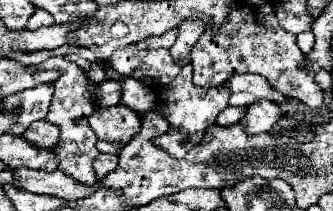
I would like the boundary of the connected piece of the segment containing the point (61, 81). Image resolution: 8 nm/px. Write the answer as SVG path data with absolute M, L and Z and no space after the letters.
M49 57L47 61L43 61L39 65L39 69L61 69L63 71L63 75L55 81L55 93L53 93L53 101L51 101L51 107L47 113L47 119L61 129L61 137L59 137L57 145L53 147L53 153L59 159L59 171L63 171L65 175L73 177L75 181L79 181L83 185L93 185L97 181L97 177L93 173L93 161L99 155L99 151L95 147L97 137L91 131L89 121L87 121L89 115L95 111L95 105L91 103L89 93L85 93L87 77L85 77L85 73L81 73L81 69L75 63L63 59L63 57Z

